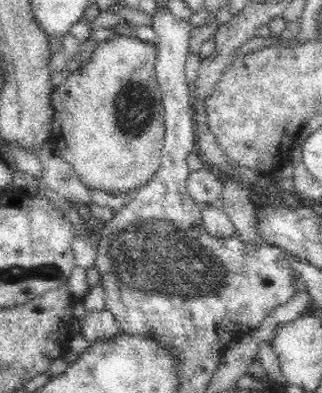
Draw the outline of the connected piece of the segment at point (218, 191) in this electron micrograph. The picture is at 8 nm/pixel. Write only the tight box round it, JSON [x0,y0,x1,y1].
[186,167,223,204]

